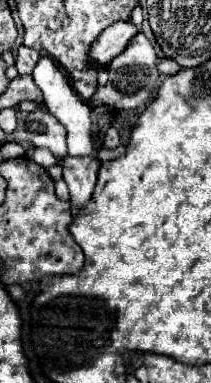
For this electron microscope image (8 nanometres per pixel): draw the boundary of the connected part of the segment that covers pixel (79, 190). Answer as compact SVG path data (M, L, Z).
M67 156L61 162L61 166L63 166L63 180L69 186L71 202L77 204L79 208L93 194L93 188L97 184L99 164L101 164L101 160L97 156L81 156L81 158Z

